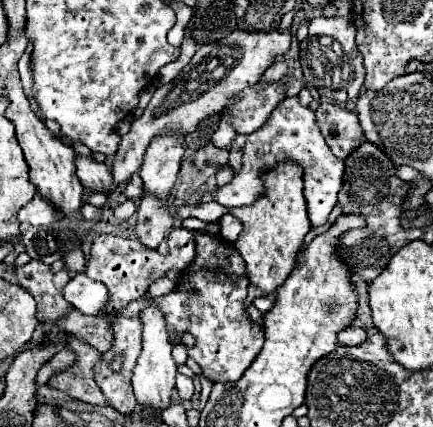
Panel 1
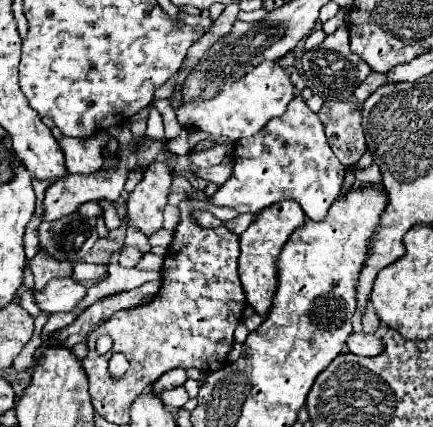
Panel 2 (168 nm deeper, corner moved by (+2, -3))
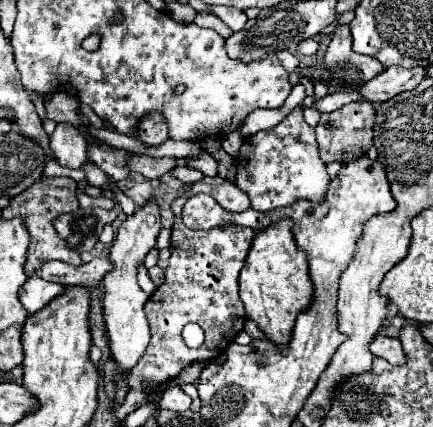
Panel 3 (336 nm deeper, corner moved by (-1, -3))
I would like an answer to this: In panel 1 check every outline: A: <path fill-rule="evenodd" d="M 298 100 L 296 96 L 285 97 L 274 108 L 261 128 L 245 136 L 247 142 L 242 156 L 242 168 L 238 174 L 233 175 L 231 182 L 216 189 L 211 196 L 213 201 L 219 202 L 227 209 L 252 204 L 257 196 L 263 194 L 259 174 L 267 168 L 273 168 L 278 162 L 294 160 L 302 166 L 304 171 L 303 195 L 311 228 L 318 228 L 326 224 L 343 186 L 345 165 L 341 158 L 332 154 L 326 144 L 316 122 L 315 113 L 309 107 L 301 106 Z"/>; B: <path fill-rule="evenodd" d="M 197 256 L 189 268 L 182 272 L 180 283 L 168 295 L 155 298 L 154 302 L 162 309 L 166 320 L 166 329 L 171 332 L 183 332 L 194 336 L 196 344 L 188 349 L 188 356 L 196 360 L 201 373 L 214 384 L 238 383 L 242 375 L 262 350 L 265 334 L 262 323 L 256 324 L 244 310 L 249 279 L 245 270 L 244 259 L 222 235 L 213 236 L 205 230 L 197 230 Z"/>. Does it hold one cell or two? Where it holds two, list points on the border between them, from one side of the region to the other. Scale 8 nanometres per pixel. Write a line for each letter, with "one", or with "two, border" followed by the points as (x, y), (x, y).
A: one
B: one

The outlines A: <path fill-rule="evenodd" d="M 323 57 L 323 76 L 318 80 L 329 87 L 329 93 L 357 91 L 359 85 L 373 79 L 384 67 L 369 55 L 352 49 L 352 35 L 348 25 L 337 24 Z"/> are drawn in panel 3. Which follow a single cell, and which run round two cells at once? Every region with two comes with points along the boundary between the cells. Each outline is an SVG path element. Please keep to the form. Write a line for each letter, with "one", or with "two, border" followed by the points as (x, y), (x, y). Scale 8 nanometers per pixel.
A: one

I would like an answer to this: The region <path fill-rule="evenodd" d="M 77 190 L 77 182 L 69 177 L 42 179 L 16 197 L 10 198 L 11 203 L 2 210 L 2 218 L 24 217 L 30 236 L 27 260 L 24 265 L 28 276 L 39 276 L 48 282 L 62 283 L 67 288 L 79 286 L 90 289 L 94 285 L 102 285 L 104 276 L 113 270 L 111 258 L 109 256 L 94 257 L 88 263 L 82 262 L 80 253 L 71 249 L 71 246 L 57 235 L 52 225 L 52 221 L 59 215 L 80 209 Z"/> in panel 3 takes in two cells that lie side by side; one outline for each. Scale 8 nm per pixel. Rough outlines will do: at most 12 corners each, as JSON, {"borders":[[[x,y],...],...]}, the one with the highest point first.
{"borders":[[[42,179],[2,210],[23,216],[30,242],[24,269],[48,261],[82,265],[52,221],[80,209],[77,182]],[[109,256],[74,266],[48,261],[37,276],[63,286],[93,288],[113,270]]]}

